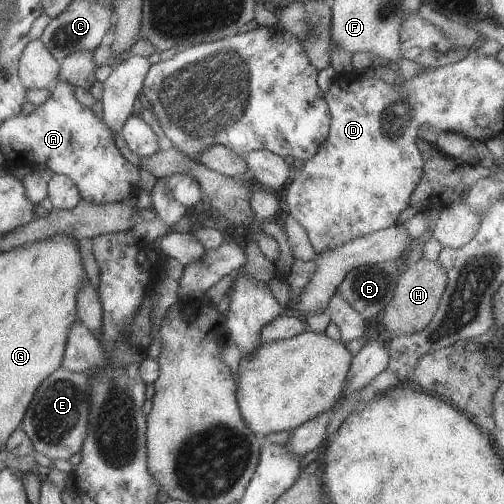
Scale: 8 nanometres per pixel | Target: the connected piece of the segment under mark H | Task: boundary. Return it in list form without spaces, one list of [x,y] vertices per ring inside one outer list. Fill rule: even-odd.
[[[422,256],[415,263],[402,262],[402,273],[396,282],[395,294],[383,309],[382,324],[385,330],[396,334],[411,336],[423,330],[439,306],[441,295],[447,282],[446,272],[438,260],[429,262]]]

